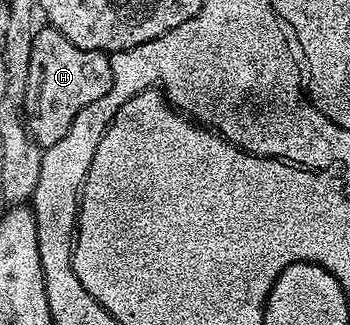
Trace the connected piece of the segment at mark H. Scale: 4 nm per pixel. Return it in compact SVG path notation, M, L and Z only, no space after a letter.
M44 26L37 31L30 50L26 123L31 139L41 149L54 146L70 130L70 122L90 102L98 102L110 90L109 53L82 50L62 35L57 28Z

